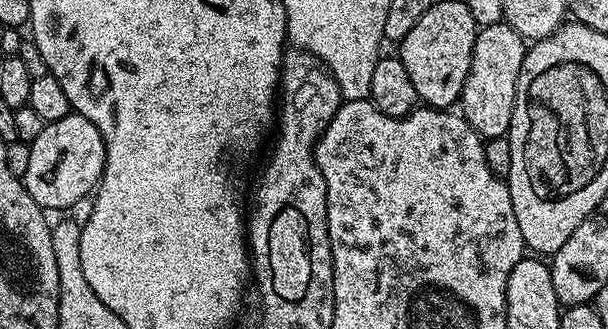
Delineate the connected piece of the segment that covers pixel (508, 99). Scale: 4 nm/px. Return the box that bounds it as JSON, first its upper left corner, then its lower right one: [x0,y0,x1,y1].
[459,20,526,139]

